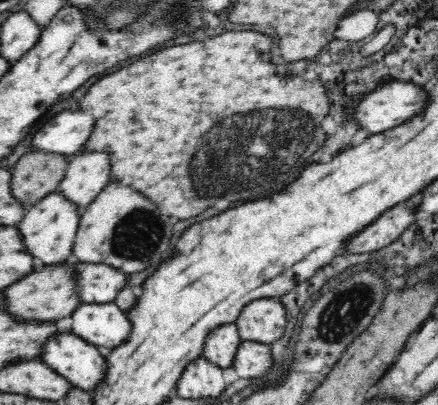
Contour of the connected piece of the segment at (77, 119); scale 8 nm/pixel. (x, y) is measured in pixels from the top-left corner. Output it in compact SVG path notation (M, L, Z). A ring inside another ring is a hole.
M60 112L54 116L40 132L32 138L33 150L54 152L54 154L74 154L90 136L94 128L94 118L82 112Z

